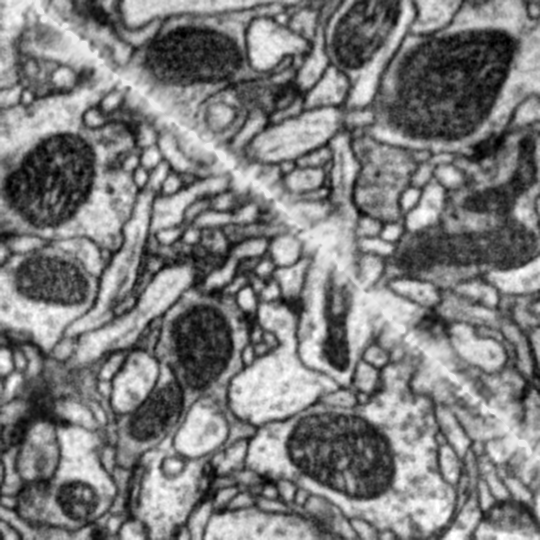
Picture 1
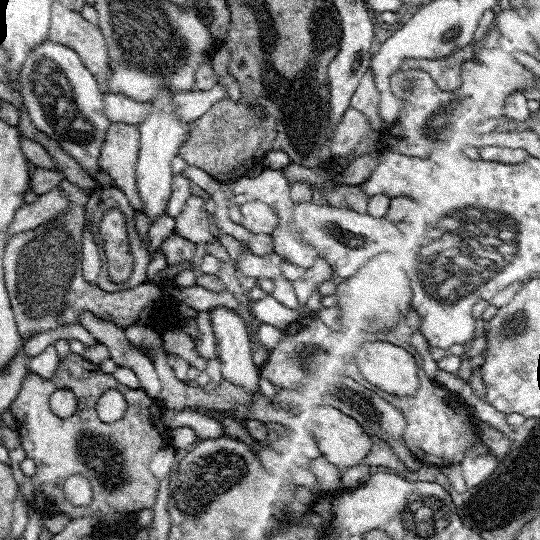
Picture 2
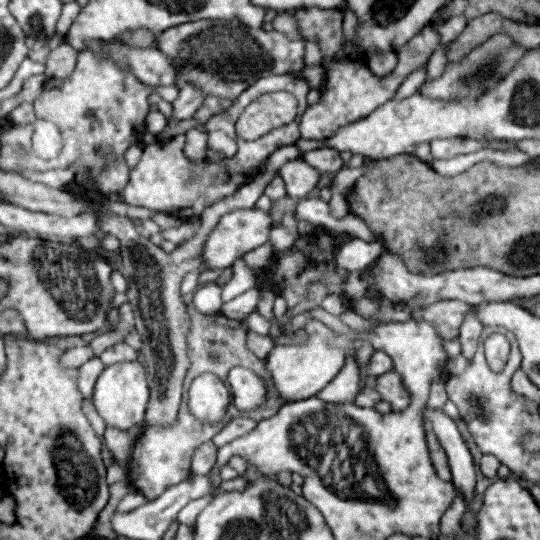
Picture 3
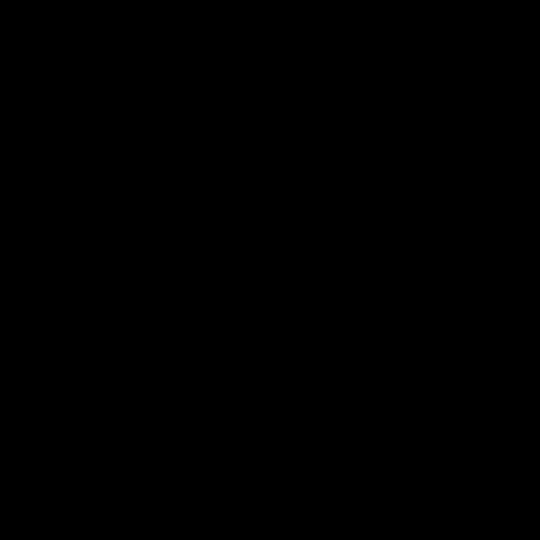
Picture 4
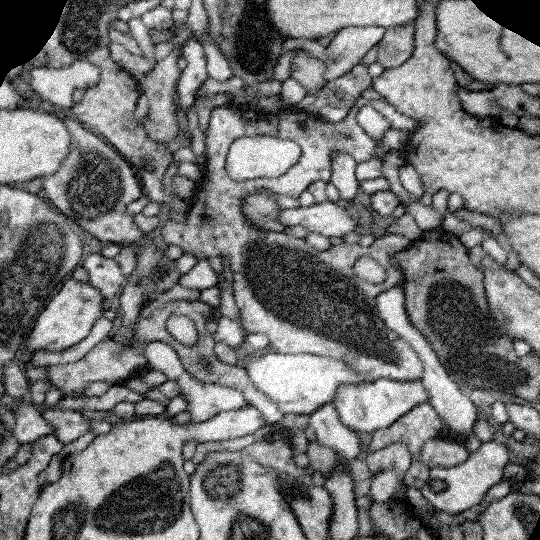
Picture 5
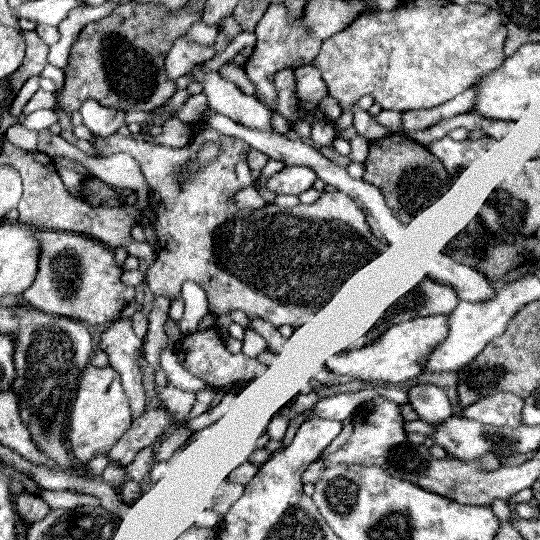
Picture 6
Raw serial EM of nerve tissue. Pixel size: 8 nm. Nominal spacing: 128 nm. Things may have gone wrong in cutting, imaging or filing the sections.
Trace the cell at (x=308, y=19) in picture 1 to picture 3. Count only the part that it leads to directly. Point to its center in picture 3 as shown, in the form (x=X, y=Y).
(x=285, y=23)

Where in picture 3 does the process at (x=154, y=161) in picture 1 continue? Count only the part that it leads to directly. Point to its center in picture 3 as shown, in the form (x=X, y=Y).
(x=156, y=123)

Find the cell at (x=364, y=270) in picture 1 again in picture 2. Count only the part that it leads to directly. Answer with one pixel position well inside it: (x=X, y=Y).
(x=302, y=191)

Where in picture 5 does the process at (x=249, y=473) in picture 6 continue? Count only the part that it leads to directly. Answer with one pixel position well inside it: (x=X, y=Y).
(x=125, y=410)

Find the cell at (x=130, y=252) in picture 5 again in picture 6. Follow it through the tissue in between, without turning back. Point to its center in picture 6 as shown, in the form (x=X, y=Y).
(x=140, y=323)

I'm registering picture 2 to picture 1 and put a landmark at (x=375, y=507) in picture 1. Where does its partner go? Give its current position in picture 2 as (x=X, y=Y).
(x=524, y=236)

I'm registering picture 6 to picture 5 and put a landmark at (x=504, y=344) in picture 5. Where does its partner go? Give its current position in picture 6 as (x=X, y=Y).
(x=523, y=228)

